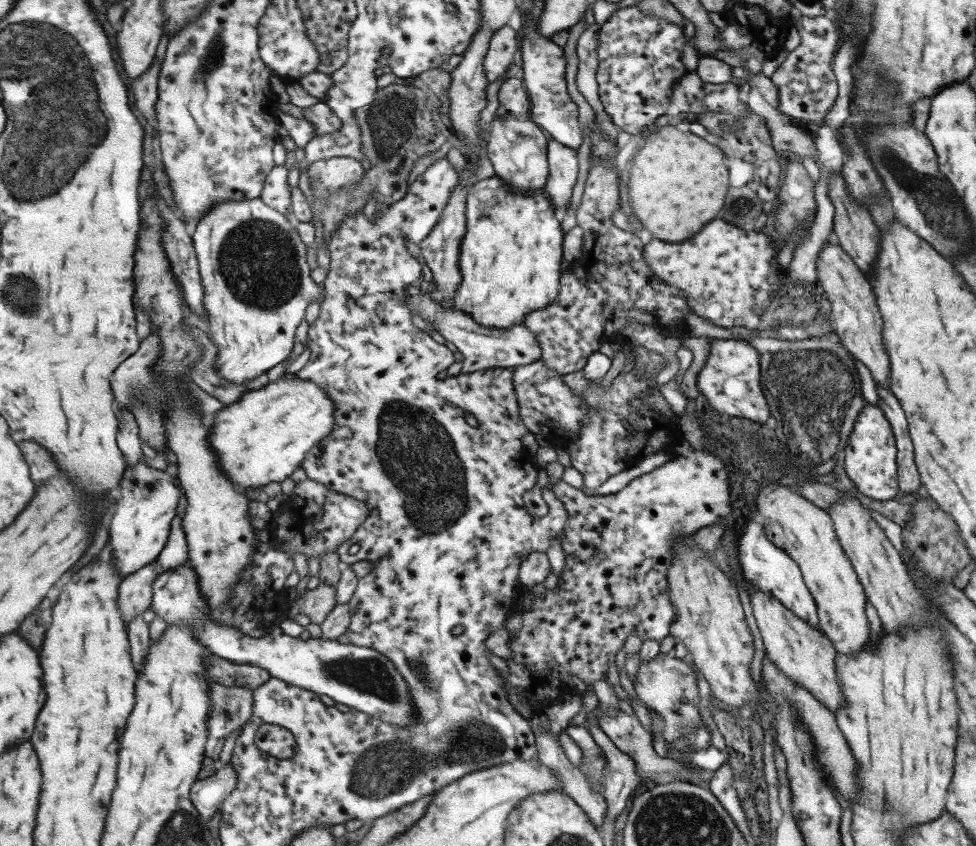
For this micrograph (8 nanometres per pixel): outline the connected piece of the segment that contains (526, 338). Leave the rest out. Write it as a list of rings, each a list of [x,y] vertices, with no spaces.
[[[427,289],[406,300],[412,312],[417,312],[427,322],[434,322],[436,330],[451,341],[464,356],[461,372],[471,374],[488,368],[510,368],[527,366],[537,362],[543,356],[538,336],[524,324],[507,329],[491,329],[479,324],[468,312],[459,309],[446,309],[438,303]]]

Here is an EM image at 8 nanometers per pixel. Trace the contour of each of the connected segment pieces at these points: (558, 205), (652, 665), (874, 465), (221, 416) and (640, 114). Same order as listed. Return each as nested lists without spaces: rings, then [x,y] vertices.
[[[551,137],[548,141],[550,179],[546,185],[547,195],[558,215],[566,212],[571,190],[577,178],[577,150],[565,146]]]
[[[657,654],[649,662],[639,662],[637,666],[637,679],[635,684],[626,683],[636,700],[640,700],[655,710],[663,720],[663,740],[673,742],[676,738],[684,736],[682,726],[695,728],[702,724],[697,709],[699,695],[697,693],[698,673],[693,665],[678,659],[671,654]]]
[[[863,403],[853,429],[847,439],[843,469],[855,488],[870,499],[884,501],[893,498],[898,493],[896,475],[896,444],[891,428],[883,412],[873,405]]]
[[[296,374],[283,375],[257,391],[249,391],[242,400],[219,411],[213,418],[212,449],[219,457],[219,465],[236,486],[262,488],[273,482],[283,482],[302,468],[306,456],[335,428],[338,405],[331,401],[325,389],[312,380],[301,380]]]
[[[628,6],[617,9],[600,26],[595,50],[597,68],[594,79],[597,83],[598,99],[602,104],[602,109],[611,117],[613,124],[619,130],[637,134],[644,126],[653,124],[658,116],[665,114],[674,84],[688,72],[679,61],[684,44],[683,27],[671,25],[651,15],[643,15],[641,11],[637,11],[637,7]]]

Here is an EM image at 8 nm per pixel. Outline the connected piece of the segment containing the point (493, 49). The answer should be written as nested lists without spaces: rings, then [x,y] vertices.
[[[505,25],[493,35],[490,44],[484,67],[488,81],[493,84],[499,78],[507,76],[509,66],[519,61],[522,41],[519,41],[519,34],[515,28]]]

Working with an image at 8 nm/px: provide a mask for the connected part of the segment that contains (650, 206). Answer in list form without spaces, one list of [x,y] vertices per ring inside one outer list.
[[[672,125],[658,127],[645,140],[645,144],[633,154],[627,178],[627,200],[633,216],[639,220],[641,228],[651,232],[651,236],[665,242],[681,242],[693,236],[703,224],[707,224],[723,206],[723,196],[727,194],[727,168],[723,164],[723,154],[719,148],[707,144],[699,136],[675,129]]]

